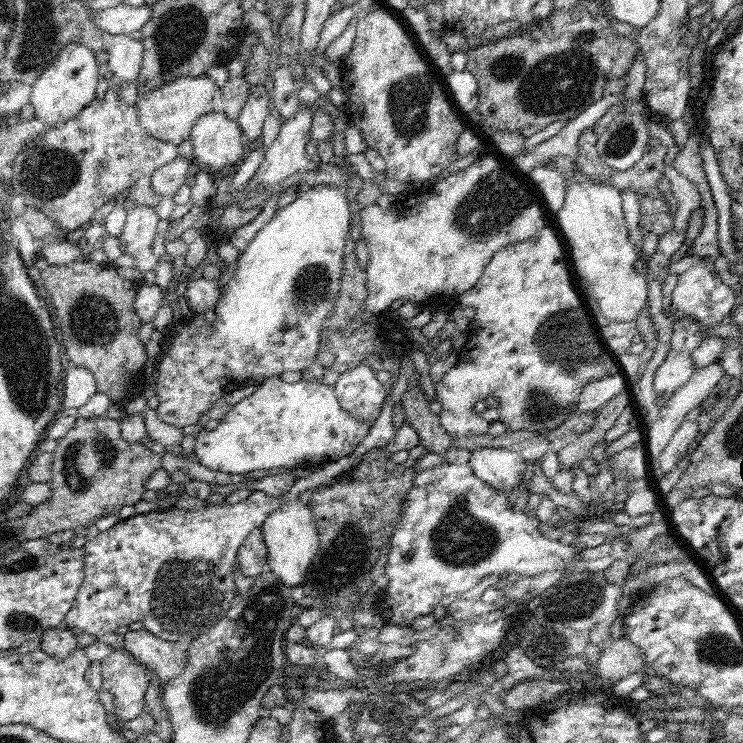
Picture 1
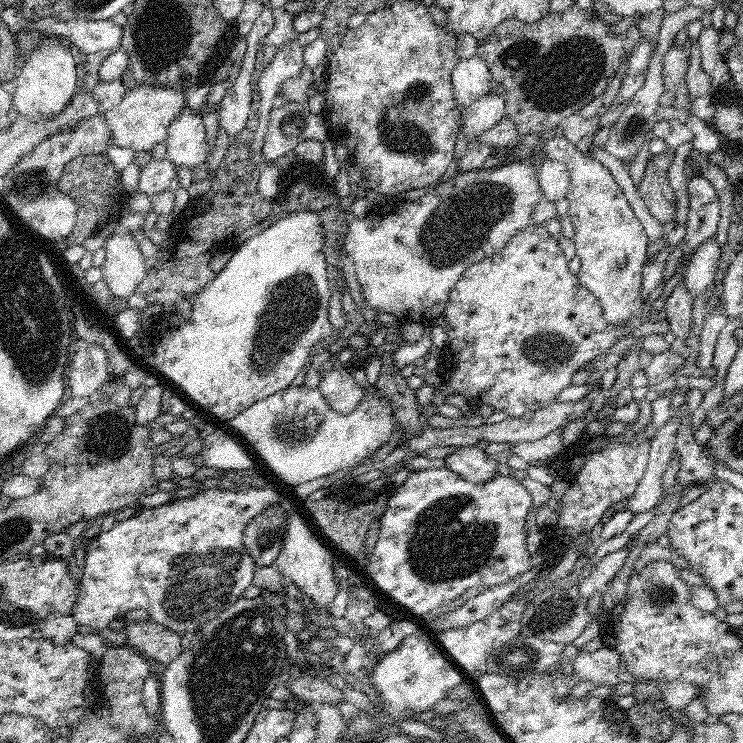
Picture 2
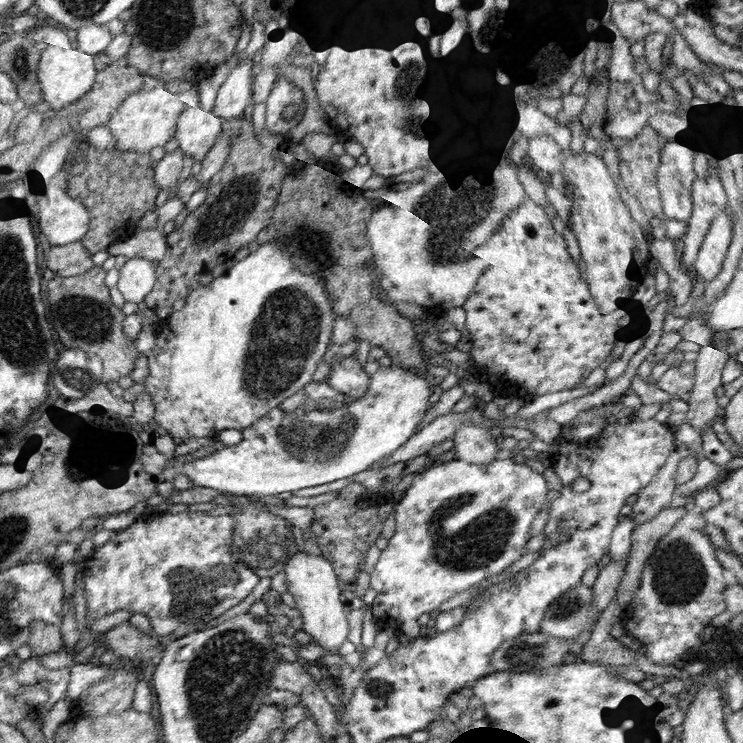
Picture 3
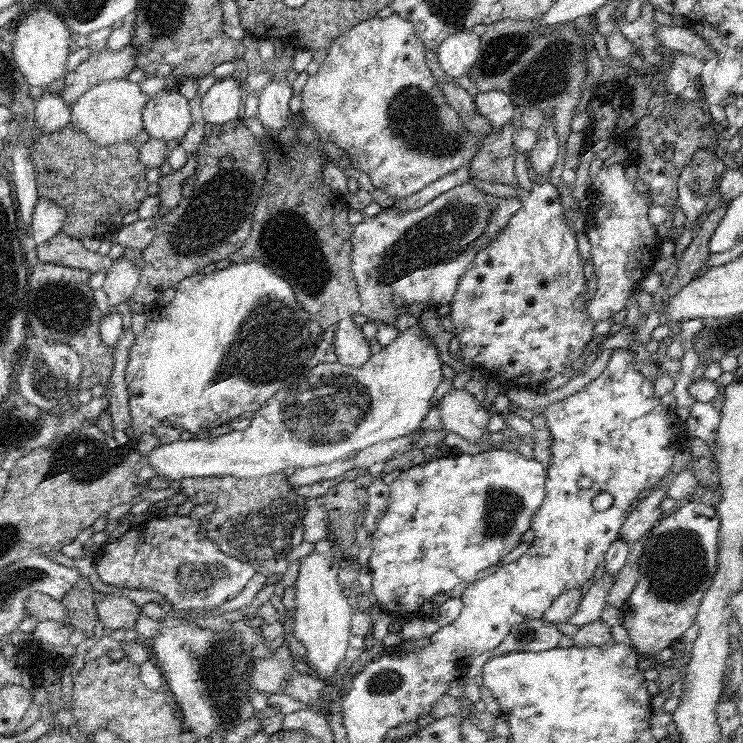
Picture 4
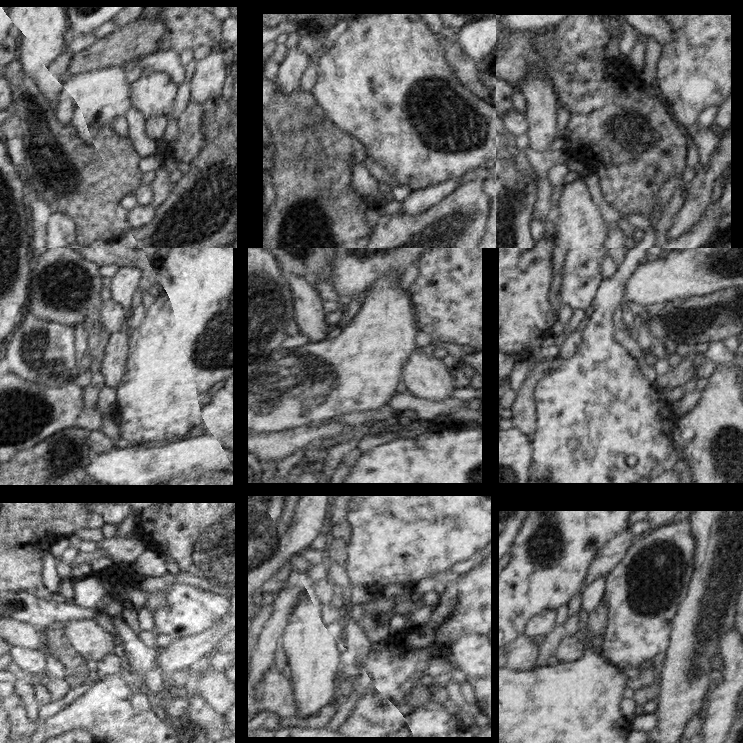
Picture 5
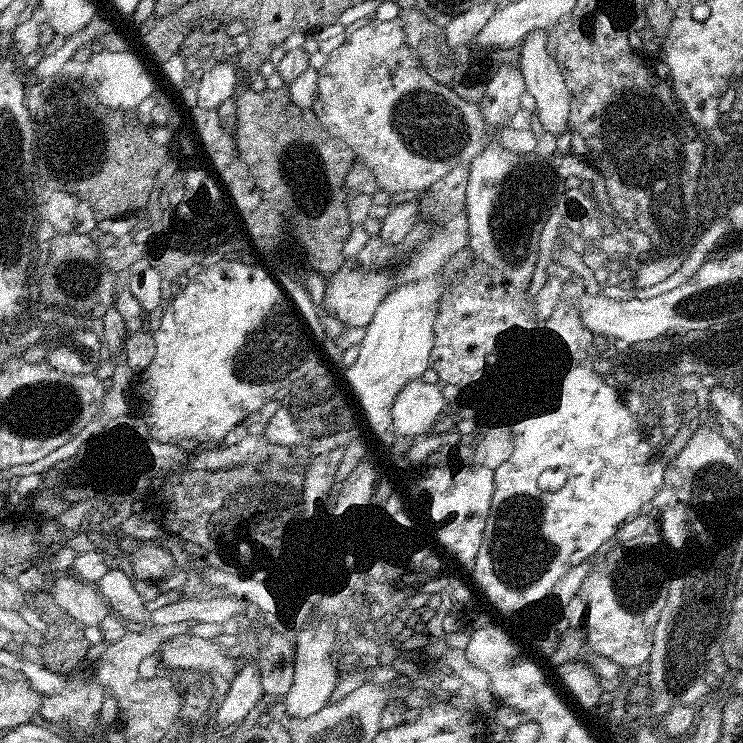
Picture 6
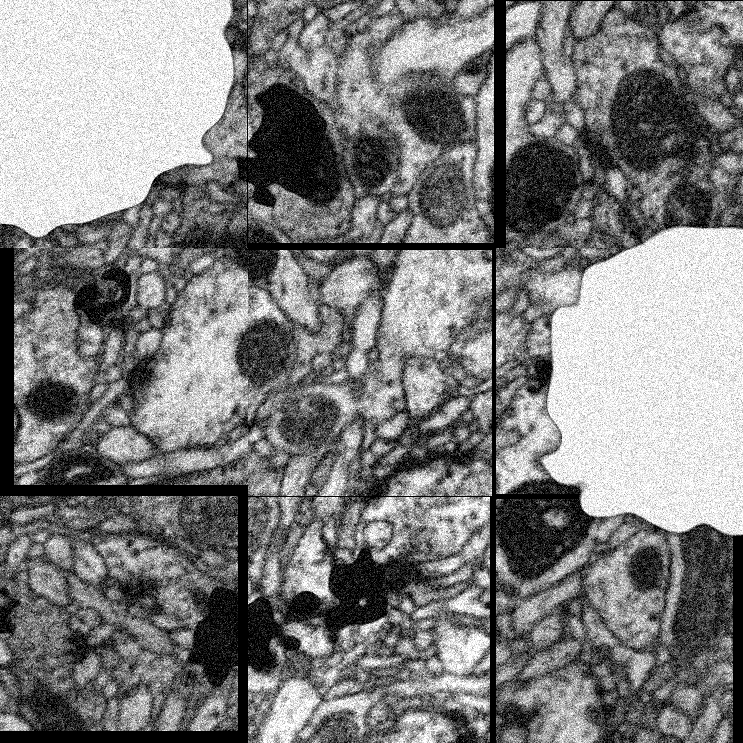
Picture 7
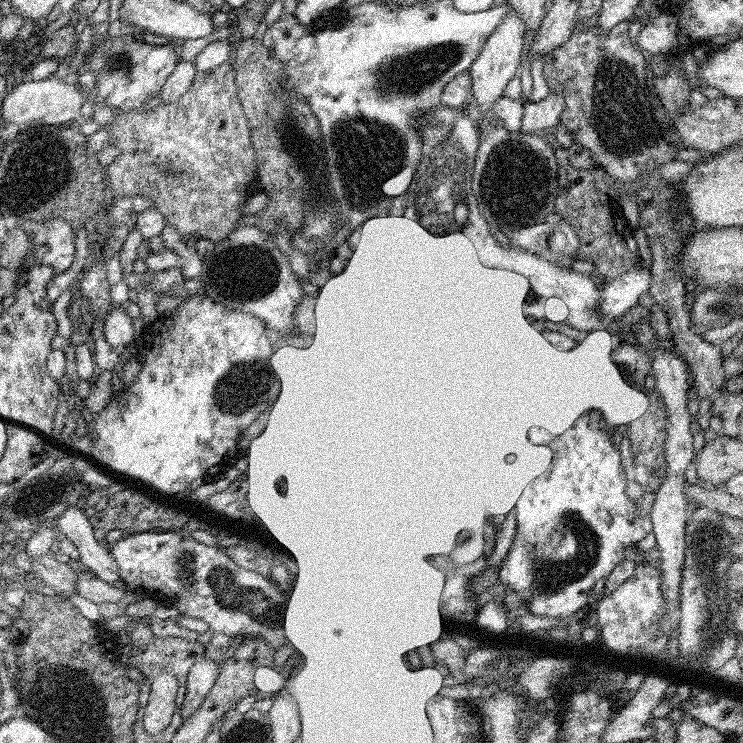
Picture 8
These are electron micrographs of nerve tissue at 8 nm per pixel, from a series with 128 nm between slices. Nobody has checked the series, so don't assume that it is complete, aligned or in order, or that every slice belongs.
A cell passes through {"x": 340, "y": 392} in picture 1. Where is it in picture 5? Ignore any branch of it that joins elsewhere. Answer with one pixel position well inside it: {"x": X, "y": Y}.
{"x": 310, "y": 316}

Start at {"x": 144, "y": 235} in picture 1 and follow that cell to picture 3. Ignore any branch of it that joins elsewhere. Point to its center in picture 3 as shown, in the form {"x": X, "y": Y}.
{"x": 137, "y": 280}

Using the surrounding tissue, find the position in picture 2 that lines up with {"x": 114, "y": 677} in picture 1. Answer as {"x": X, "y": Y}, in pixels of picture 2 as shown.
{"x": 118, "y": 672}

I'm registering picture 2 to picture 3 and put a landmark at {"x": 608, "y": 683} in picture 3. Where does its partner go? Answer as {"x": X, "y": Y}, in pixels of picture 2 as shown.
{"x": 586, "y": 689}

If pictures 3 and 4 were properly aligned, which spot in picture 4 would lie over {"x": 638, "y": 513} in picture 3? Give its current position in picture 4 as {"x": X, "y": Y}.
{"x": 641, "y": 510}

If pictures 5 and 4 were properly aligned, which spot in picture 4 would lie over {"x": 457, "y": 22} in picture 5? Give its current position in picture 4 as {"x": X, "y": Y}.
{"x": 436, "y": 31}

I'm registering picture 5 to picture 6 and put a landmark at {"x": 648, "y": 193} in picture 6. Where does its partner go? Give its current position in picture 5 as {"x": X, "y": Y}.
{"x": 635, "y": 188}

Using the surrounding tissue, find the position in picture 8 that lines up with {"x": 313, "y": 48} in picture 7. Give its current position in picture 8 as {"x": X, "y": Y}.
{"x": 301, "y": 38}

